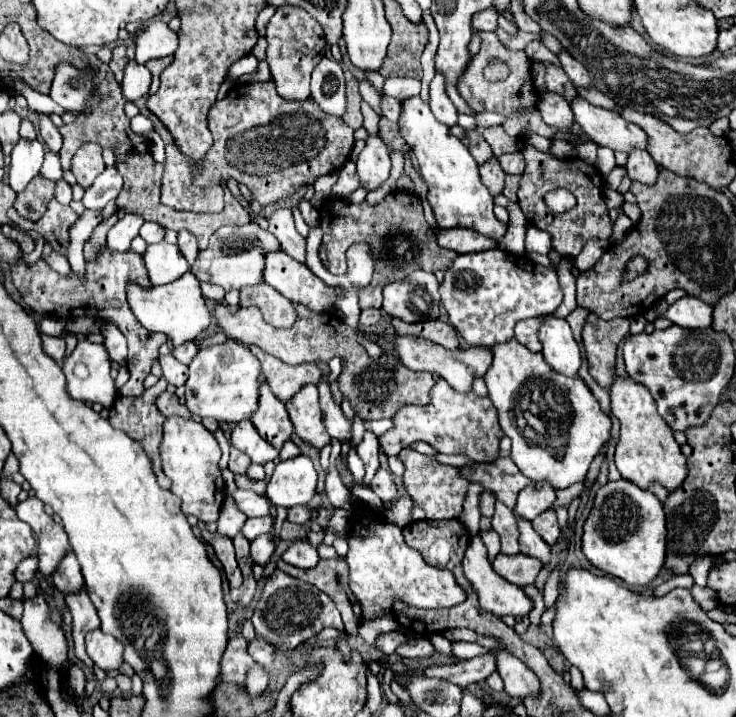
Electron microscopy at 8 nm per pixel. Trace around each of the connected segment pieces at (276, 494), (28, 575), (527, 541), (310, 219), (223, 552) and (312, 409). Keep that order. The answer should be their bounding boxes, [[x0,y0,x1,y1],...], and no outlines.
[[268,454,318,508],[16,554,38,582],[518,518,550,566],[299,199,319,227],[202,530,242,588],[286,386,332,450]]

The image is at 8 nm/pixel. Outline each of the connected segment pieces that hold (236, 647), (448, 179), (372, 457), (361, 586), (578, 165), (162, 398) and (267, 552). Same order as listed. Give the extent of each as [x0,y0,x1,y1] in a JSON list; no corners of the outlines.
[[222,626,252,684],[400,96,506,238],[356,431,380,487],[346,504,466,620],[518,144,612,258],[156,392,192,416],[250,534,276,564]]

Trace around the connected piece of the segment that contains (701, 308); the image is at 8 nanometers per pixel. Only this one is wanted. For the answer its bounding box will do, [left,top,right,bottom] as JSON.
[644,296,712,328]

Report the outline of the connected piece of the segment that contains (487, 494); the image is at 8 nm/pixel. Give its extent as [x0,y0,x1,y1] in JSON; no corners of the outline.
[480,490,496,516]

